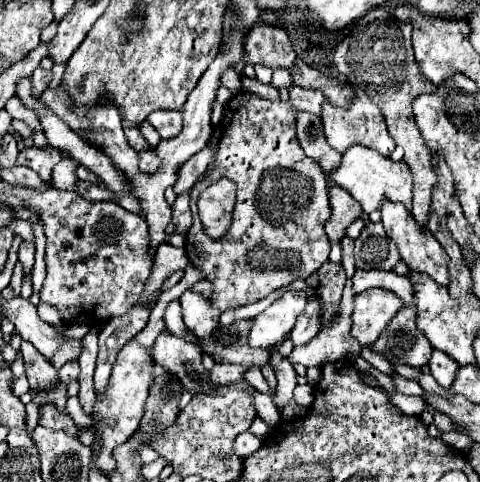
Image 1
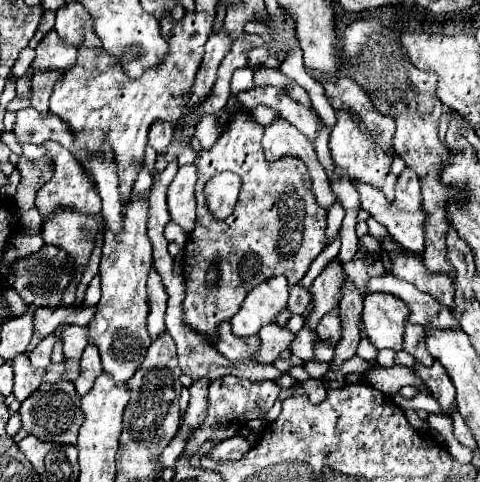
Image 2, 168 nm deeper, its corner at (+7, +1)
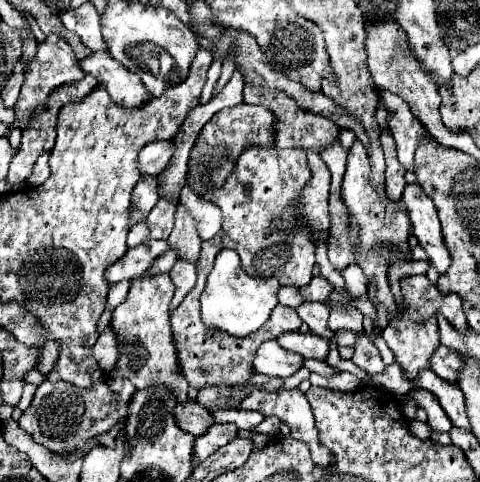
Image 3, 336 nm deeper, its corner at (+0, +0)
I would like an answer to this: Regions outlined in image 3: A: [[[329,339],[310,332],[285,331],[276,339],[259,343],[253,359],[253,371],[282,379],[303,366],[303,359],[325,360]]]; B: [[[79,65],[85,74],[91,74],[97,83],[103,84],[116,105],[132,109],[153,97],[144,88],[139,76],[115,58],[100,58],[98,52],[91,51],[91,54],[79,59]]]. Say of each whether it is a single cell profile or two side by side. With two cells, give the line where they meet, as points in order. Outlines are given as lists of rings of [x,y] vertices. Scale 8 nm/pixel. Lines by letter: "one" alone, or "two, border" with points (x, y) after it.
A: two, border (276, 339), (275, 341), (284, 349), (293, 351), (303, 358)
B: one

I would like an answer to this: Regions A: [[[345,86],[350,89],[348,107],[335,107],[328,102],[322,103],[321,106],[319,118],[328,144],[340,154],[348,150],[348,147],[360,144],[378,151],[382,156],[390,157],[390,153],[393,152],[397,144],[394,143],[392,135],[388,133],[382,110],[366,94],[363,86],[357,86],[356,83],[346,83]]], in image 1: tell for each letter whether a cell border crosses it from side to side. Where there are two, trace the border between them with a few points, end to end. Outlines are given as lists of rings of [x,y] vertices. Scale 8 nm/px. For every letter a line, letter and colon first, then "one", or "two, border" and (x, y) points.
A: one

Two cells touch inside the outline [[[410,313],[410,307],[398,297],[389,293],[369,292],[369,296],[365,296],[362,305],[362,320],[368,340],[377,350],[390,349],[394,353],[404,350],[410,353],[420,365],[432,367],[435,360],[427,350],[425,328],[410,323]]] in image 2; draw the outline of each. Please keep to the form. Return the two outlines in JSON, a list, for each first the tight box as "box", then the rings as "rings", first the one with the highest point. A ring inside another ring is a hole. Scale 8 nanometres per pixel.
[{"box":[362,292,410,350],"rings":[[[369,292],[362,305],[362,320],[369,342],[377,350],[404,350],[405,327],[410,307],[398,297],[383,292]]]},{"box":[404,321,435,367],"rings":[[[409,321],[405,327],[404,351],[410,353],[411,357],[414,357],[420,365],[432,367],[435,360],[427,350],[426,337],[425,328]]]}]

